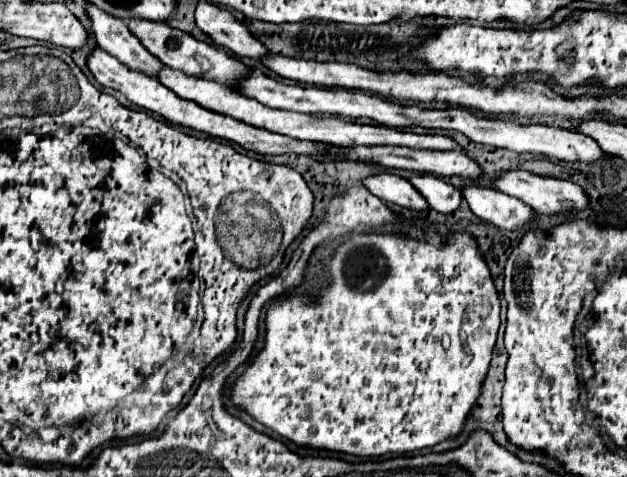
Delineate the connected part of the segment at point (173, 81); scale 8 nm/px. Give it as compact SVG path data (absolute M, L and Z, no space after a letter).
M163 66L157 76L155 76L163 86L167 86L171 92L175 92L183 100L191 100L211 112L219 112L223 116L233 116L235 120L241 120L249 126L255 128L265 128L269 132L277 132L295 140L309 140L309 142L325 142L325 144L369 144L369 146L379 146L379 144L393 144L393 146L409 146L409 148L427 148L427 150L461 150L461 146L449 138L449 136L425 136L425 134L409 134L409 132L399 132L397 128L387 128L387 126L369 126L369 124L355 124L345 118L315 118L311 114L301 114L301 112L291 112L291 110L275 110L265 104L259 104L253 98L245 98L231 88L213 82L213 80L203 80L199 76L189 76L181 70L173 70L169 66Z

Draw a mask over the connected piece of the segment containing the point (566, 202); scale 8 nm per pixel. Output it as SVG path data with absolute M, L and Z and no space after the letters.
M507 170L507 172L499 172L493 180L491 180L493 188L519 198L521 202L525 202L527 206L531 206L535 212L539 214L565 214L571 208L573 210L581 210L589 204L585 192L567 180L557 180L557 178L545 178L545 176L537 176L525 170Z

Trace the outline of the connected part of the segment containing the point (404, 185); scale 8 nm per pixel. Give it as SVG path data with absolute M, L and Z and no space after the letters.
M381 172L367 176L363 178L363 186L385 204L399 204L403 208L411 208L417 212L427 210L425 198L405 178L399 178L395 174Z

